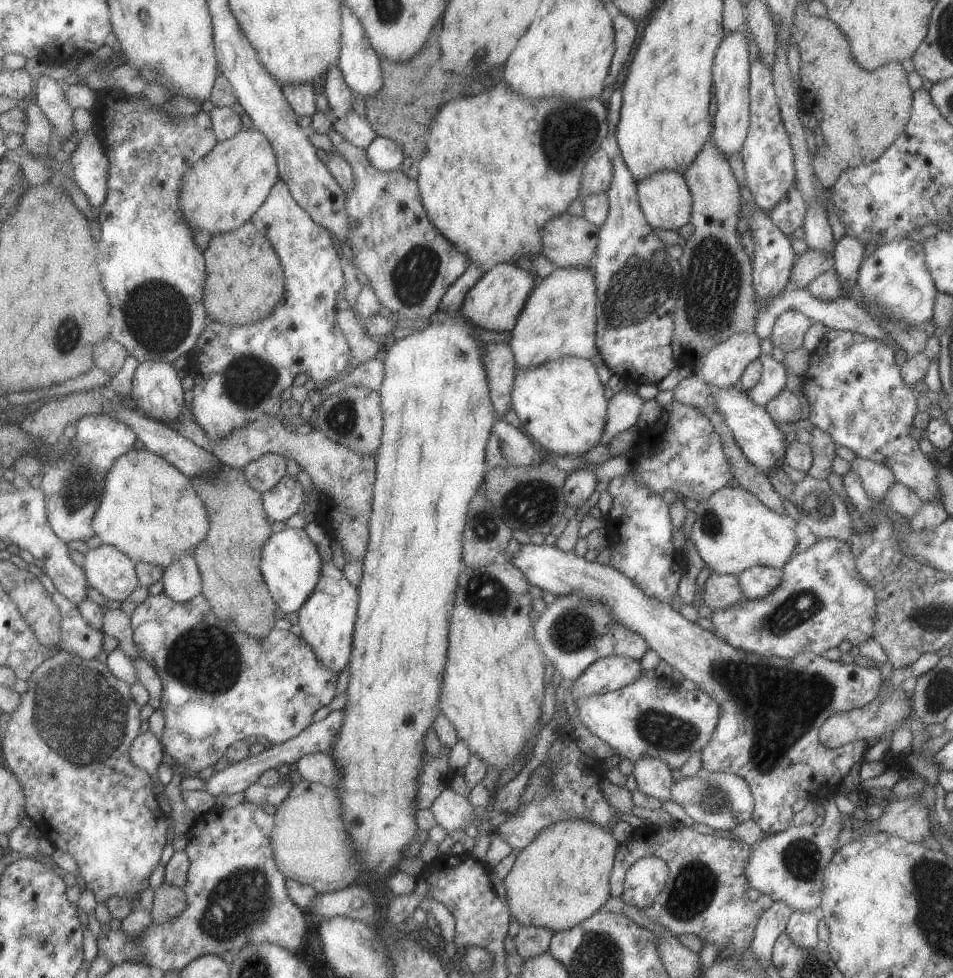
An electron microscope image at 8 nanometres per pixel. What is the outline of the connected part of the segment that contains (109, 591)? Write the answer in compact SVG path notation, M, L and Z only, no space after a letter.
M99 545L84 554L83 574L91 588L106 600L123 602L138 585L132 561L111 545Z

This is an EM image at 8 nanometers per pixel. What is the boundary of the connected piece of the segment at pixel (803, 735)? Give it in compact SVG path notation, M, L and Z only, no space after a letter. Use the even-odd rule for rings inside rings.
M523 544L515 556L511 556L510 563L523 572L530 585L555 596L575 594L579 598L605 604L617 624L641 636L649 650L653 650L671 669L681 672L685 679L694 682L699 690L703 690L711 700L717 702L719 720L707 746L703 746L700 752L700 766L707 772L735 774L745 780L754 798L750 819L765 835L783 832L789 826L794 815L791 805L796 799L832 797L851 766L863 760L867 745L830 749L818 745L818 734L829 714L850 711L877 698L883 682L876 666L864 668L855 663L841 664L810 652L795 654L789 659L743 652L733 648L711 631L701 629L697 623L685 619L670 604L659 602L657 598L647 598L631 580L609 565L585 561L573 551L561 552L554 544Z

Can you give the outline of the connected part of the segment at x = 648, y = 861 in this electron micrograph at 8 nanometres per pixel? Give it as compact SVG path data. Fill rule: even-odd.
M642 856L625 870L621 900L638 910L649 908L668 880L668 864L655 856Z

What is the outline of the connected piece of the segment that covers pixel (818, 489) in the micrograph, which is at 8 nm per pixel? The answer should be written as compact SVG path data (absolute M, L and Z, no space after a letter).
M807 475L803 480L793 483L789 500L798 510L801 521L818 538L833 537L849 542L848 538L854 534L851 530L851 520L847 515L847 509L825 479L814 479Z

